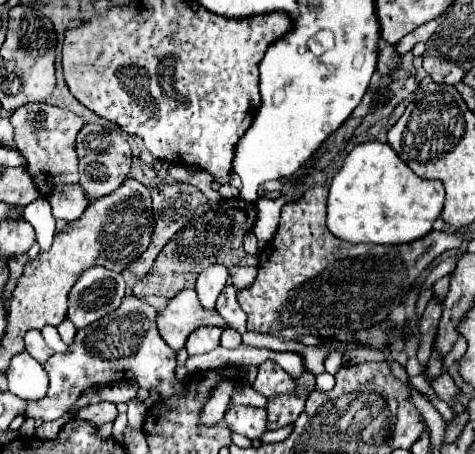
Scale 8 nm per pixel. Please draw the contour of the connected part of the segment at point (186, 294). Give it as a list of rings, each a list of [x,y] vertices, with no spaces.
[[[184,289],[158,313],[158,333],[174,351],[180,351],[188,335],[204,325],[226,327],[224,319],[216,311],[206,311],[200,305],[194,289]]]

